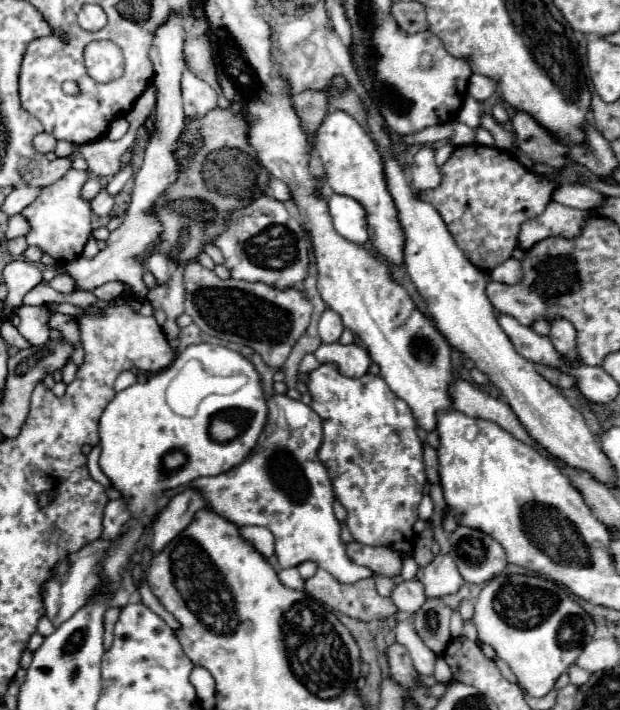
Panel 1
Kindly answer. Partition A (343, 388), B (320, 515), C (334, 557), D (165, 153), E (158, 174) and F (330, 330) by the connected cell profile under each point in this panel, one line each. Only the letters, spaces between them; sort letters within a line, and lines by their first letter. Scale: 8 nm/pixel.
A
B C
D E
F

